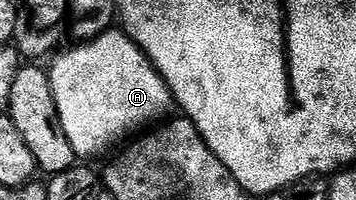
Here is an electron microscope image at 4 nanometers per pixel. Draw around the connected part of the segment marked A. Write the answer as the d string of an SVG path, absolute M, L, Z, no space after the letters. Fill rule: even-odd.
M110 29L87 43L73 45L54 61L47 74L61 128L74 156L81 161L89 161L85 159L93 159L112 147L120 148L142 129L164 120L169 107L174 106L161 75L136 43L117 29Z

